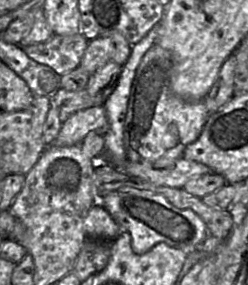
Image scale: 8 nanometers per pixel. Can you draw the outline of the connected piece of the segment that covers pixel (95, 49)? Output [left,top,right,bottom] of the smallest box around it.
[80,33,132,74]

